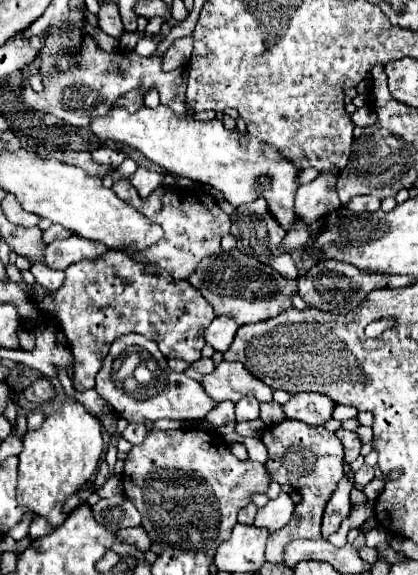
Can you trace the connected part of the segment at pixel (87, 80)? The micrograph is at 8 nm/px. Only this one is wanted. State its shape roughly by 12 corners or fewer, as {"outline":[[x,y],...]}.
{"outline":[[88,35],[64,73],[24,101],[88,127],[132,89],[154,89],[182,111],[186,67],[106,53]]}

